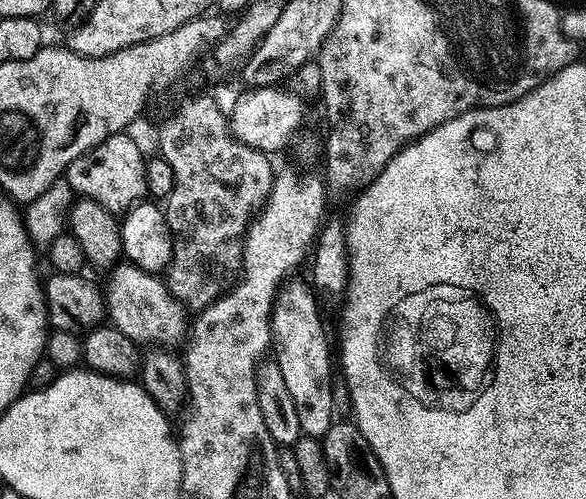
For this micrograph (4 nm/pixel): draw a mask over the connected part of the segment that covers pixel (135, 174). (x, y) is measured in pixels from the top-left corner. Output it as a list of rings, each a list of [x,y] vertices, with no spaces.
[[[130,133],[110,135],[100,145],[91,151],[86,151],[72,165],[68,165],[64,179],[70,182],[70,187],[81,198],[91,199],[104,209],[115,213],[125,213],[147,194],[146,189],[146,161],[136,140]]]

